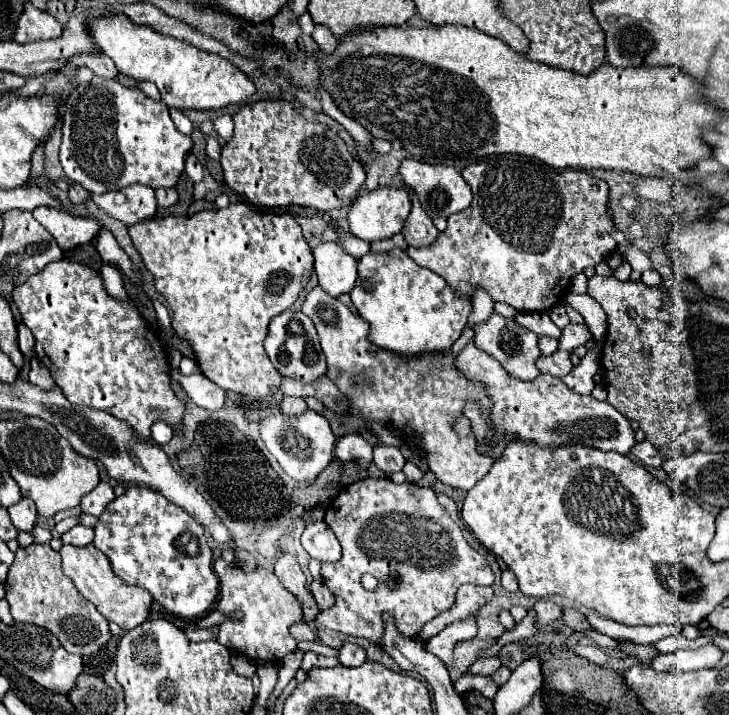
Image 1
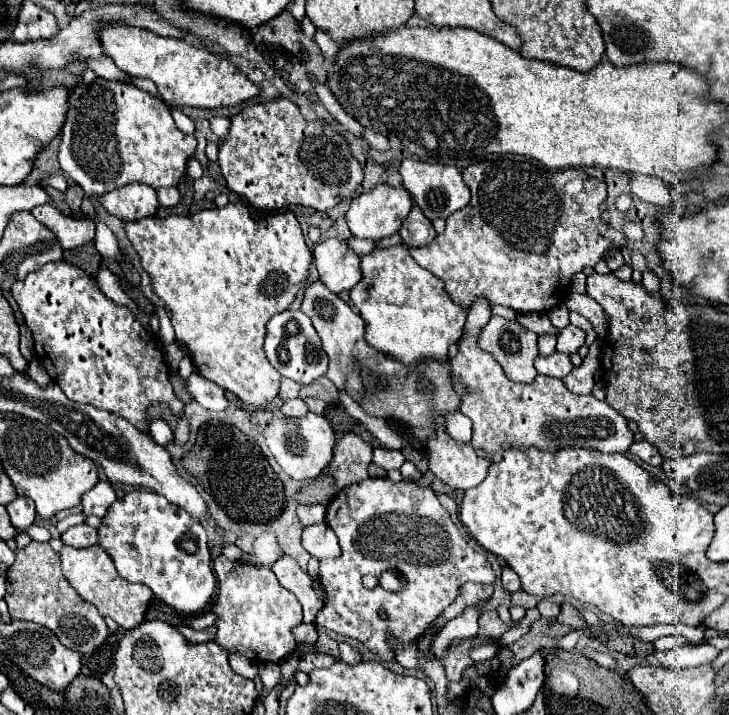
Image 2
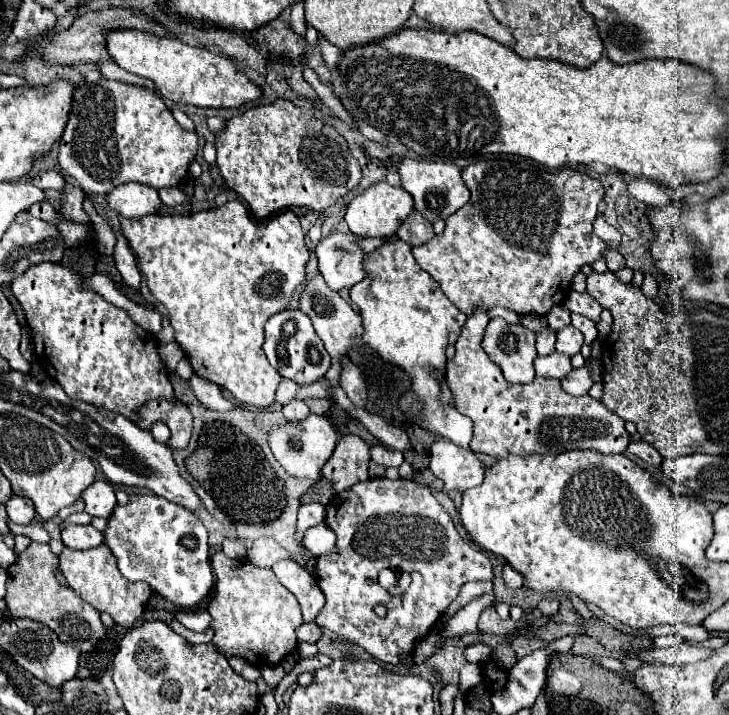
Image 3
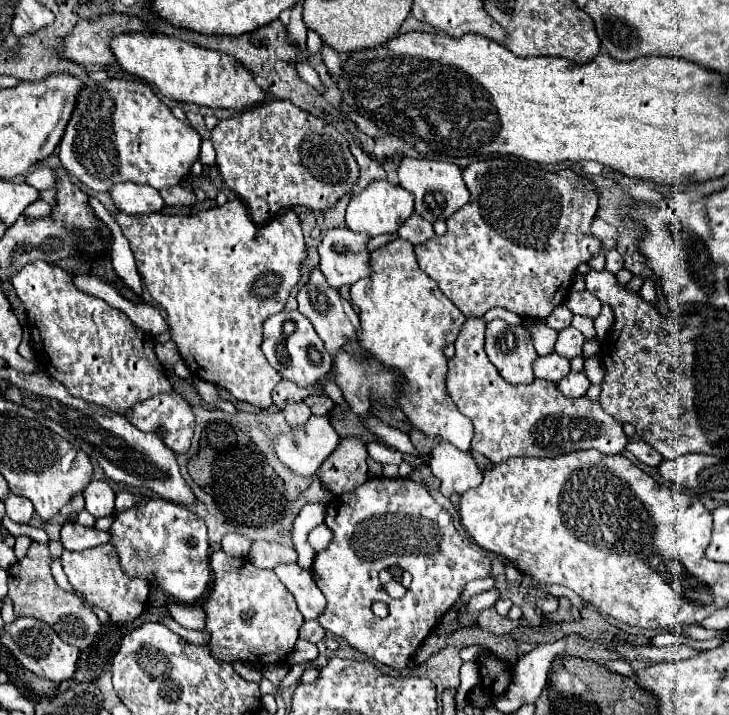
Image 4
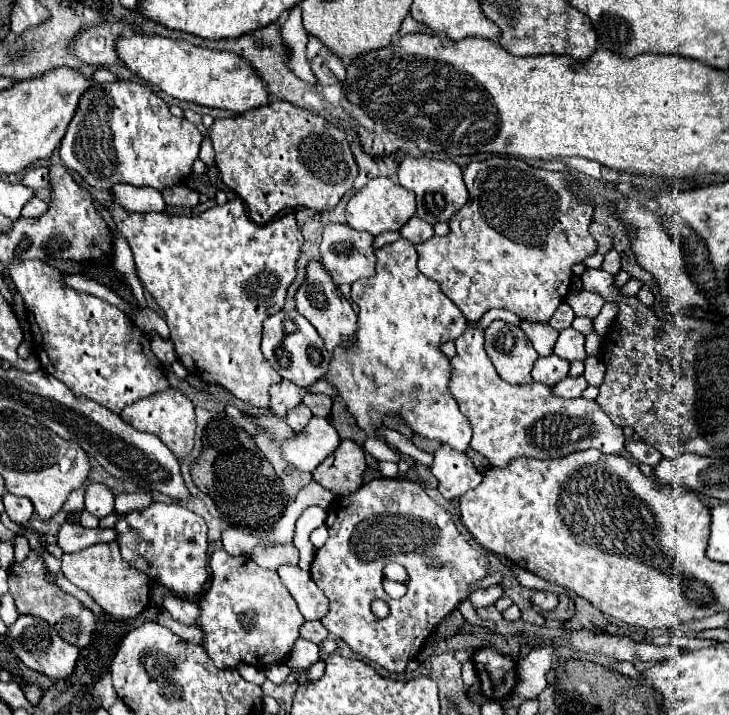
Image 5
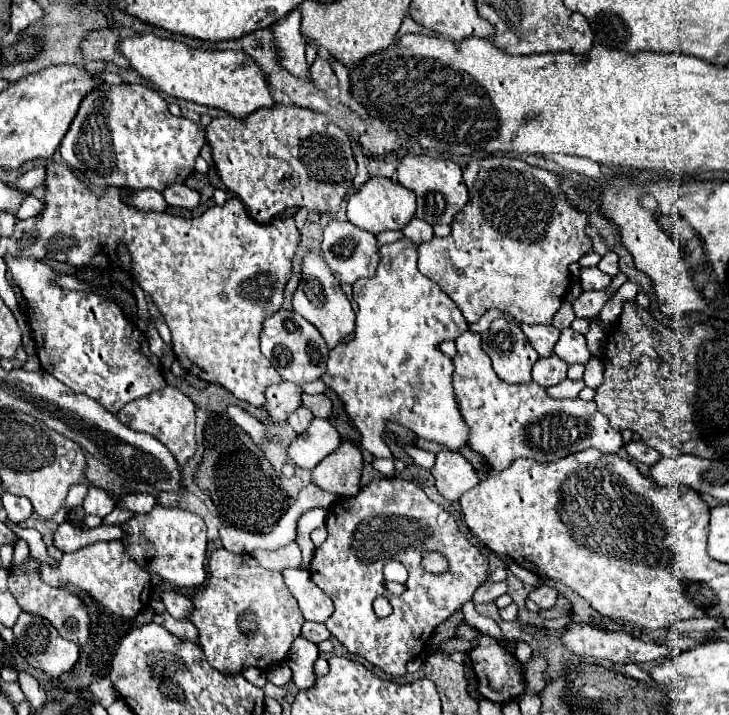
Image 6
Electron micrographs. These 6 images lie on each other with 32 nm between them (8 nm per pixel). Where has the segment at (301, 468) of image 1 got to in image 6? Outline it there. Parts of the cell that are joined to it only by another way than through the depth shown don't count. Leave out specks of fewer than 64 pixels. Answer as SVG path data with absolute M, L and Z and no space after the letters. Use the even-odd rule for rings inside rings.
M314 418L308 432L304 432L304 436L298 436L288 446L288 456L296 466L312 470L322 458L332 454L340 442L342 438L338 430L328 420Z

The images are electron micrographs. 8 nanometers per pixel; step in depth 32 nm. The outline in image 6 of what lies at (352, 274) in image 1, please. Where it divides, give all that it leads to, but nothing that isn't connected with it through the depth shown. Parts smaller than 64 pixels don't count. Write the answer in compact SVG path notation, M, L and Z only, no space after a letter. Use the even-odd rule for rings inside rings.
M332 220L324 230L322 254L340 284L344 284L344 282L354 284L360 278L374 276L376 266L380 262L380 248L376 244L376 236L372 232L366 232L358 226L354 226L352 222L338 222L338 220Z

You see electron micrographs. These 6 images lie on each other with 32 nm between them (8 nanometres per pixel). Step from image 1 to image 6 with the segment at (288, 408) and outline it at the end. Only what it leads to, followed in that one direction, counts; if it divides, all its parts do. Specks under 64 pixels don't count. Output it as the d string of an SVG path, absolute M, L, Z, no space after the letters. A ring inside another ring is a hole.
M300 406L290 418L288 418L288 424L294 428L296 434L304 434L312 422L312 412L308 412L304 406Z

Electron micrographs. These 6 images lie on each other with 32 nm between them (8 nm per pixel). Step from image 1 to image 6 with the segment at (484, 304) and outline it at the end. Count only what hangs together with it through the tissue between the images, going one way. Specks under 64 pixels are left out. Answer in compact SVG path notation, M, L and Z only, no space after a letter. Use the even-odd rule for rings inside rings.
M470 330L466 334L460 334L456 338L458 356L454 358L454 394L460 406L460 414L470 430L468 446L486 458L492 472L506 470L516 458L532 458L540 464L554 462L560 458L566 458L574 452L582 452L586 448L596 448L604 454L616 454L618 448L622 448L622 436L620 430L614 430L608 424L608 418L598 412L594 402L586 402L580 398L574 400L554 400L546 394L546 388L538 386L536 382L528 384L506 384L492 372L488 356L480 348L480 334L472 334Z

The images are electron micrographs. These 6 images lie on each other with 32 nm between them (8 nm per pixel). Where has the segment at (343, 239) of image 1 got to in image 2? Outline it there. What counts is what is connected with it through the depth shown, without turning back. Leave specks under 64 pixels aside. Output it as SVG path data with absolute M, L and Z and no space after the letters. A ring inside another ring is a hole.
M350 238L348 244L352 244L352 250L356 250L356 254L368 254L376 248L376 240L360 240L360 238Z

